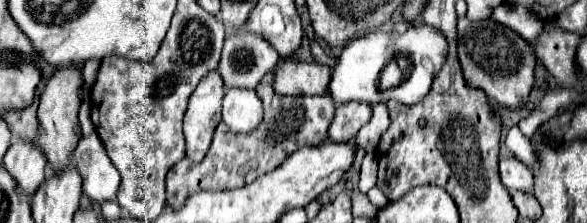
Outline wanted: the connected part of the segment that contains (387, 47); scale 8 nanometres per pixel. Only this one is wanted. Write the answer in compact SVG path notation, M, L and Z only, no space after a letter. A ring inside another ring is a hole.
M427 25L421 27L407 27L403 33L385 33L385 31L371 31L365 37L351 41L337 57L337 63L331 71L331 81L327 87L329 97L335 105L343 105L349 101L363 101L369 105L385 103L389 99L397 99L399 103L413 105L415 101L423 99L431 87L439 65L443 65L443 57L447 53L447 41L439 31L431 31ZM395 59L403 71L403 79L397 87L383 91L379 87L383 67Z

